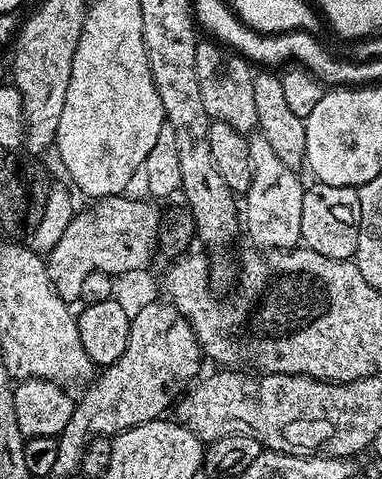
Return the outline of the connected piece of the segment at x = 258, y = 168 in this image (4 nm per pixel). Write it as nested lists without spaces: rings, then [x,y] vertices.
[[[260,133],[248,138],[248,155],[252,165],[252,185],[244,193],[244,231],[250,234],[255,248],[269,249],[271,252],[291,250],[302,243],[300,221],[304,210],[306,187],[298,180],[299,172],[284,165],[275,150],[268,143],[268,137]]]

